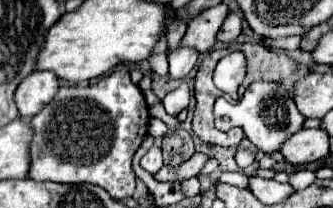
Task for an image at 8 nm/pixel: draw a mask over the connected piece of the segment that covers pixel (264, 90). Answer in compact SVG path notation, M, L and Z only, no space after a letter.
M266 81L252 83L238 101L228 101L226 97L216 99L214 118L216 128L223 132L233 127L242 127L252 145L268 155L278 153L282 149L282 143L286 143L286 139L298 133L304 125L304 115L296 109L288 91L280 83L266 83Z

